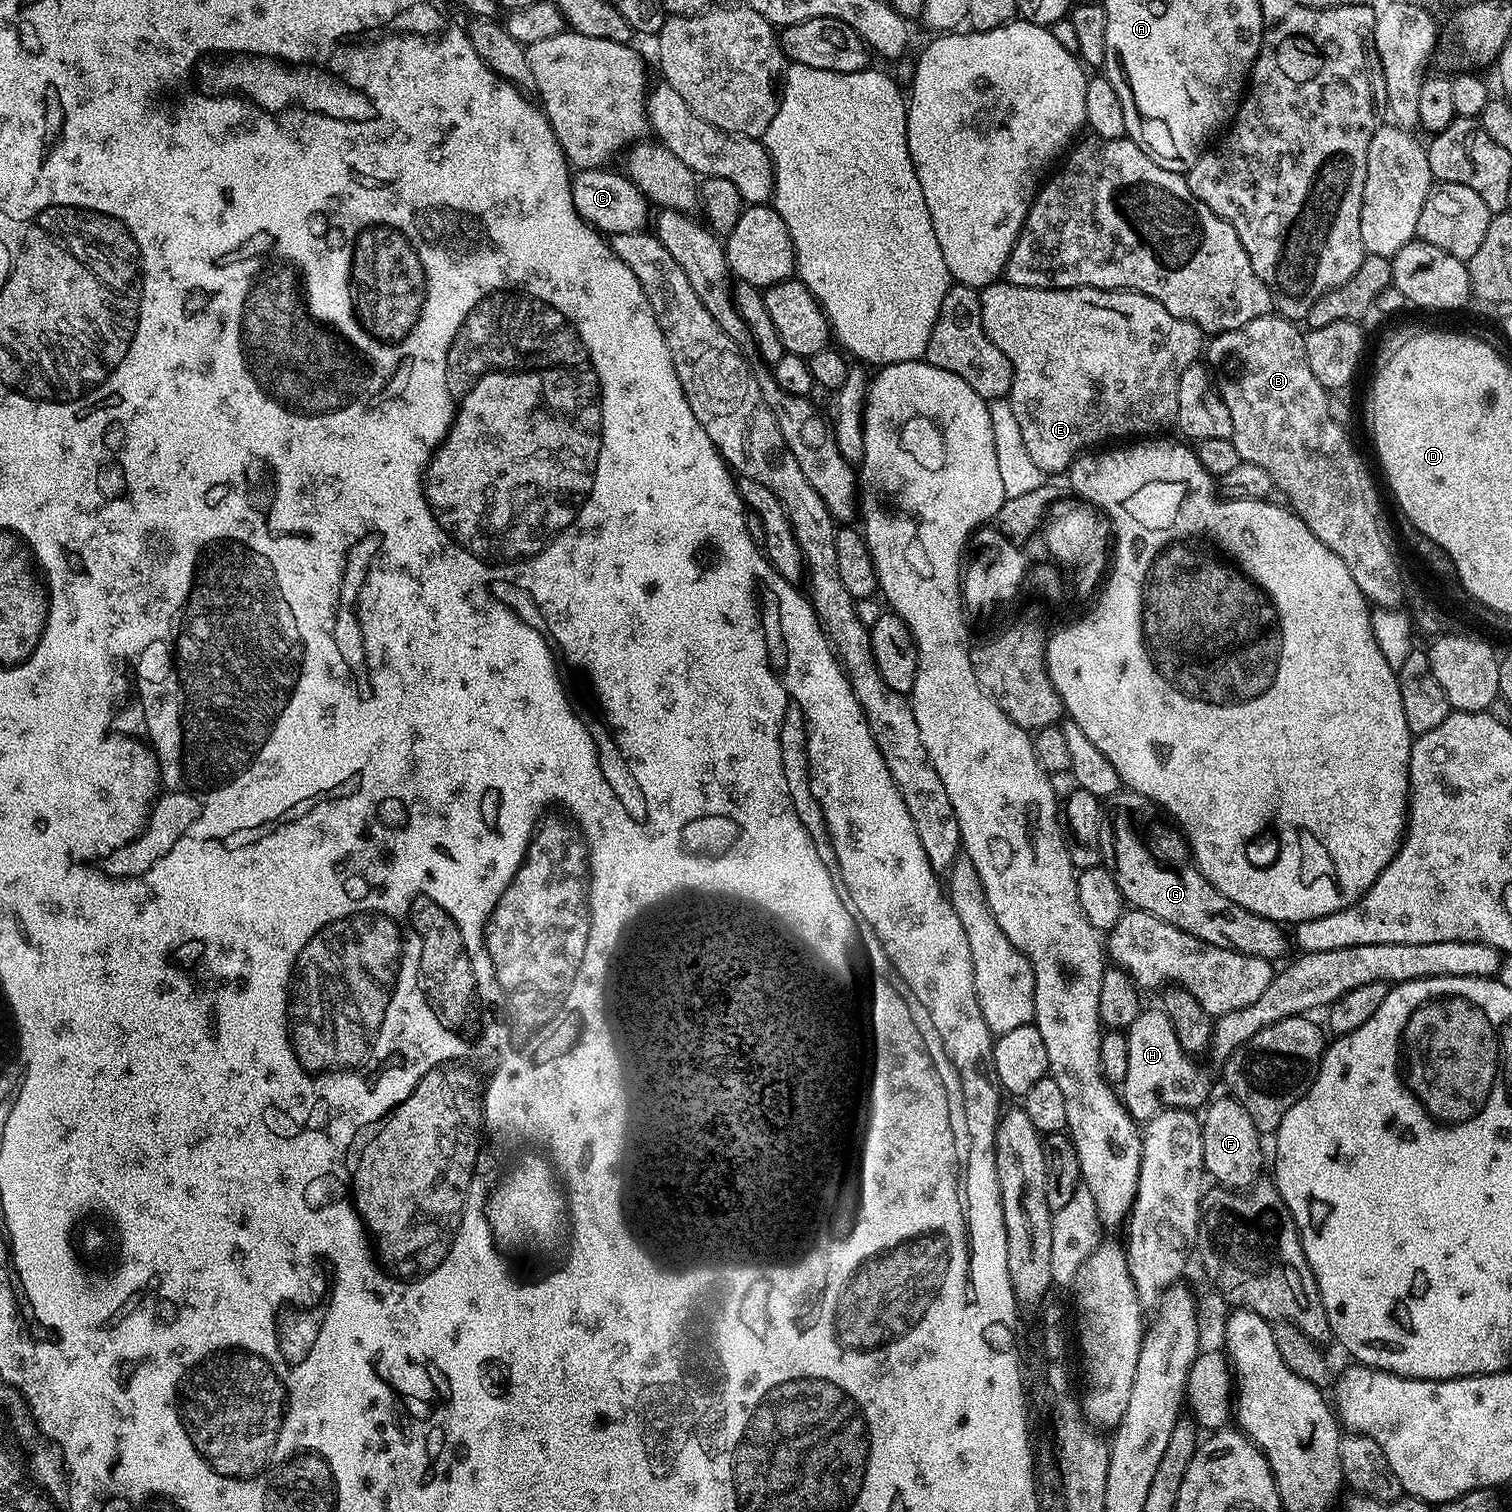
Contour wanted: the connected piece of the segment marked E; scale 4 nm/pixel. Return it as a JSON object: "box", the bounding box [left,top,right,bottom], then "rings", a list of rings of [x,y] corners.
{"box":[979,282,1202,474],"rings":[[[997,282],[994,284],[987,284],[985,288],[979,289],[980,294],[980,317],[982,318],[982,326],[990,342],[994,342],[994,346],[998,346],[998,350],[1002,350],[1002,354],[1006,354],[1006,358],[1012,364],[1012,391],[1010,393],[1010,403],[1014,410],[1014,418],[1018,418],[1018,427],[1022,430],[1022,442],[1026,442],[1026,450],[1030,453],[1030,459],[1034,462],[1034,466],[1038,466],[1038,470],[1045,474],[1051,474],[1051,472],[1060,472],[1060,474],[1067,473],[1071,468],[1073,460],[1077,456],[1087,453],[1089,450],[1099,449],[1100,444],[1104,444],[1107,440],[1116,440],[1112,442],[1124,442],[1129,438],[1152,438],[1160,432],[1163,428],[1173,427],[1176,424],[1176,411],[1178,410],[1178,382],[1180,376],[1187,368],[1192,364],[1197,363],[1199,354],[1202,352],[1202,333],[1200,327],[1197,324],[1192,323],[1190,320],[1183,320],[1178,318],[1174,314],[1170,314],[1170,310],[1166,310],[1166,306],[1162,306],[1162,302],[1158,302],[1154,298],[1150,298],[1146,294],[1141,292],[1125,292],[1123,290],[1109,290],[1107,288],[1023,288],[1017,284],[1009,284],[1007,282]]]}

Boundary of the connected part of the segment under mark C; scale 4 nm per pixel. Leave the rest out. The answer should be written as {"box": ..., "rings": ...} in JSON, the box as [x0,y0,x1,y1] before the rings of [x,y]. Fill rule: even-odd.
{"box":[571,168,650,237],"rings":[[[585,168],[571,177],[574,210],[589,226],[609,237],[634,234],[650,224],[650,202],[633,186],[627,175],[604,168]]]}

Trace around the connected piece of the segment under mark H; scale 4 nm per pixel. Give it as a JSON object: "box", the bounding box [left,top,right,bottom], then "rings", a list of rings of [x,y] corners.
{"box":[1122,1007,1209,1122],"rings":[[[1145,1007],[1126,1029],[1126,1035],[1128,1053],[1122,1099],[1124,1108],[1133,1120],[1146,1122],[1165,1108],[1200,1110],[1205,1107],[1209,1099],[1208,1080],[1200,1073],[1199,1066],[1192,1061],[1195,1059],[1182,1050],[1170,1018],[1164,1011],[1159,1007]]]}

